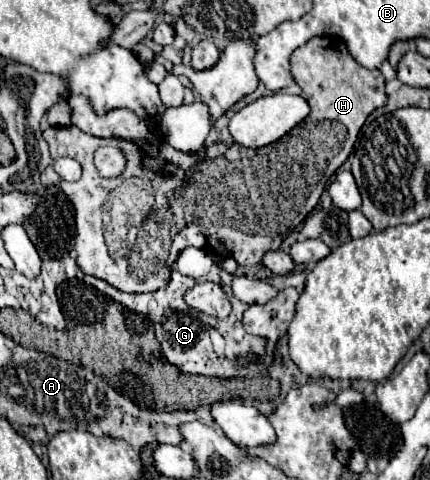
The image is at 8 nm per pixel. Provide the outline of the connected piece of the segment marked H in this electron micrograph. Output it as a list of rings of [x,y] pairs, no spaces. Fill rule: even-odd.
[[[313,37],[293,53],[291,67],[295,83],[307,95],[311,113],[277,143],[261,149],[239,147],[241,157],[233,161],[225,159],[223,155],[211,155],[209,149],[201,149],[197,153],[181,153],[163,141],[161,159],[165,159],[171,167],[171,177],[163,177],[141,169],[141,153],[129,141],[99,139],[79,131],[75,125],[49,127],[43,131],[53,159],[73,157],[83,167],[83,175],[75,183],[65,183],[53,167],[47,167],[41,173],[41,185],[59,187],[75,207],[75,251],[79,269],[87,275],[107,281],[115,289],[129,293],[149,293],[167,285],[173,261],[185,247],[209,247],[211,253],[227,253],[233,259],[257,259],[259,263],[267,251],[279,249],[283,237],[289,233],[289,227],[295,229],[319,203],[319,197],[331,175],[349,157],[367,115],[387,103],[381,71],[369,71],[363,65],[357,65],[357,61],[353,61],[351,53],[347,51],[345,41],[339,37]],[[105,145],[121,149],[127,159],[127,169],[119,177],[105,179],[93,165],[95,149]],[[135,175],[149,177],[155,189],[155,205],[149,217],[143,221],[143,227],[139,229],[129,255],[113,259],[107,253],[103,239],[101,205],[109,191]],[[173,197],[177,197],[177,201],[173,201]],[[159,209],[161,213],[157,213]]]

